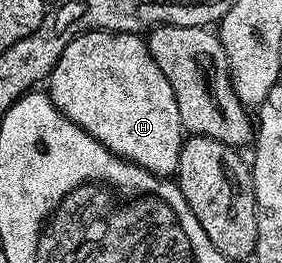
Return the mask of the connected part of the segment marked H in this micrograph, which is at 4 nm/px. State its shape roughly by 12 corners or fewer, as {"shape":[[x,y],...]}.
{"shape":[[80,33],[47,92],[115,156],[176,174],[179,103],[144,36]]}

